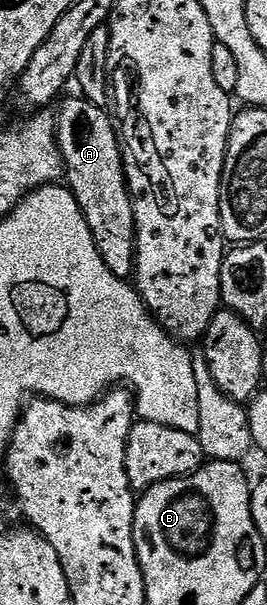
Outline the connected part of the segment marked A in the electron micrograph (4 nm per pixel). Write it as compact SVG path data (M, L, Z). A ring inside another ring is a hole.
M84 96L76 97L66 97L60 103L61 111L55 114L57 143L65 161L65 178L91 228L91 236L103 256L103 264L111 268L115 277L128 279L135 270L137 233L133 202L125 185L125 159L119 130L102 107L88 102Z

